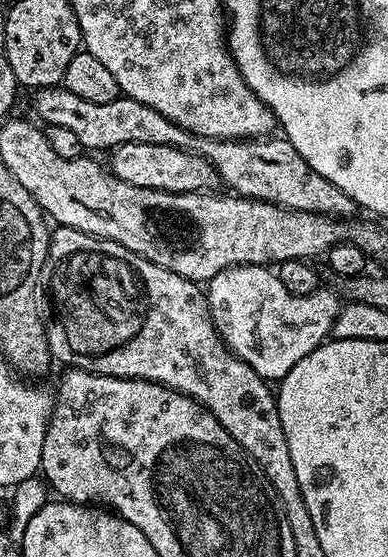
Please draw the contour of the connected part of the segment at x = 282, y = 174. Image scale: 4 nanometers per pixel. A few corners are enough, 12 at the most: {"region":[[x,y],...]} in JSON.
{"region":[[36,90],[82,150],[155,143],[206,157],[238,197],[352,218],[359,206],[280,136],[200,137],[124,95]]}

